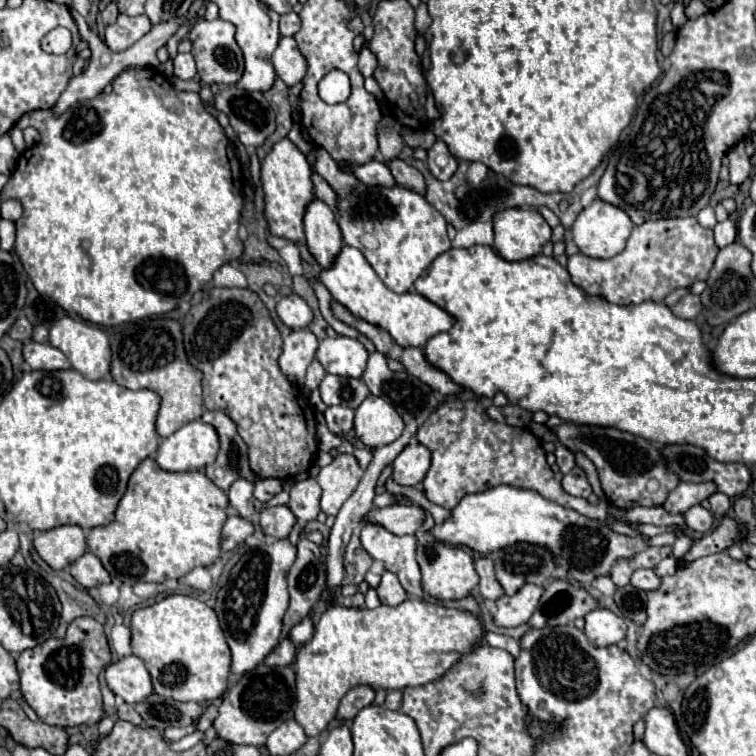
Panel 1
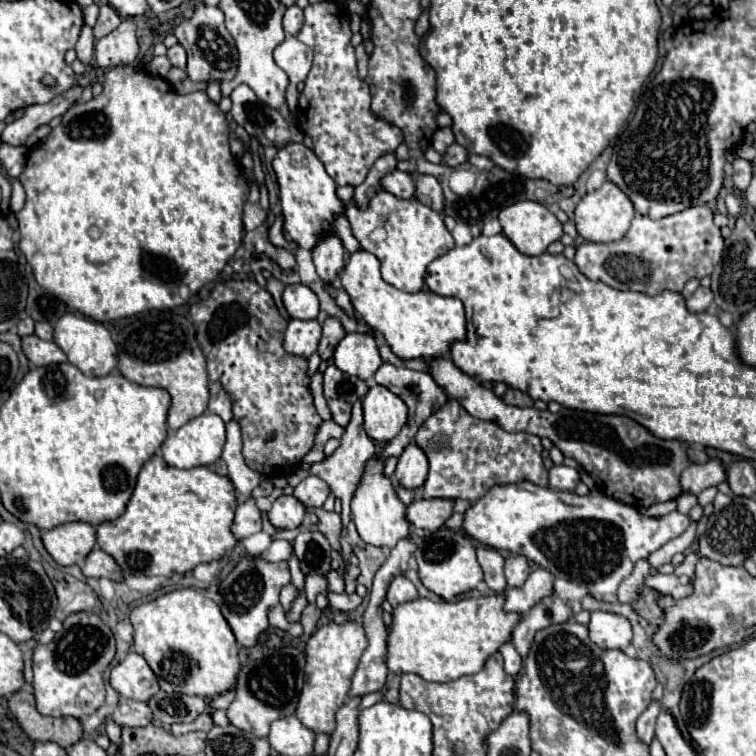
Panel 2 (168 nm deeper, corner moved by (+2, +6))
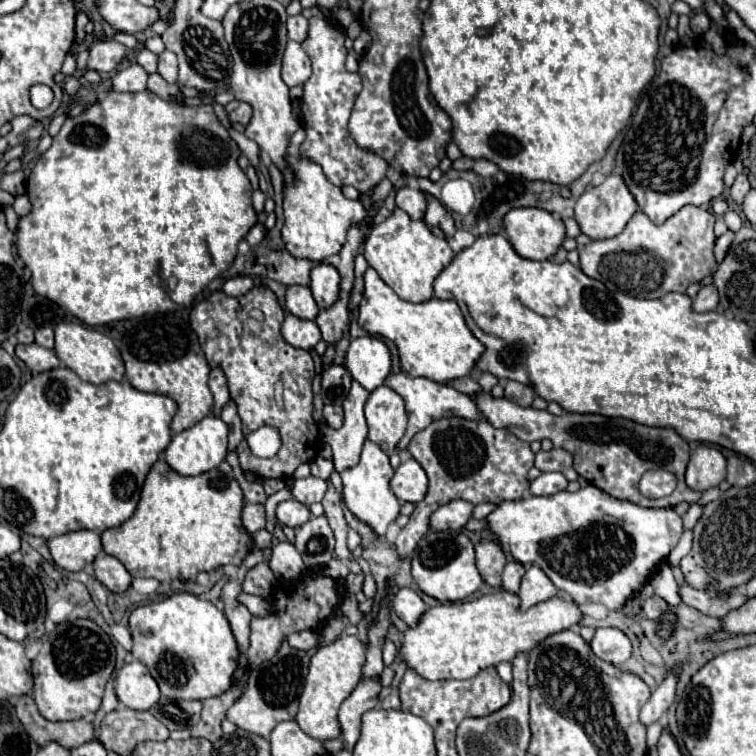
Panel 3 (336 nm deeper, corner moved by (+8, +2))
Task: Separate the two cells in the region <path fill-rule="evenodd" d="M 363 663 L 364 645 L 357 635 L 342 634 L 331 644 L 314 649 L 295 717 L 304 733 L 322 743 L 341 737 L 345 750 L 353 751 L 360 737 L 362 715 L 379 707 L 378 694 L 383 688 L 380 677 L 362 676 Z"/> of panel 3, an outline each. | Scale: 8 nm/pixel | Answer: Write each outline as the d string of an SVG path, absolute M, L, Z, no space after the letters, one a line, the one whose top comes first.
M342 634L331 644L320 645L314 649L295 717L296 723L304 733L322 743L341 737L339 708L362 680L363 663L364 645L357 635Z
M380 677L362 678L352 694L342 702L339 708L338 720L341 725L341 738L346 751L353 751L360 737L362 715L372 708L379 707L378 694L382 690Z

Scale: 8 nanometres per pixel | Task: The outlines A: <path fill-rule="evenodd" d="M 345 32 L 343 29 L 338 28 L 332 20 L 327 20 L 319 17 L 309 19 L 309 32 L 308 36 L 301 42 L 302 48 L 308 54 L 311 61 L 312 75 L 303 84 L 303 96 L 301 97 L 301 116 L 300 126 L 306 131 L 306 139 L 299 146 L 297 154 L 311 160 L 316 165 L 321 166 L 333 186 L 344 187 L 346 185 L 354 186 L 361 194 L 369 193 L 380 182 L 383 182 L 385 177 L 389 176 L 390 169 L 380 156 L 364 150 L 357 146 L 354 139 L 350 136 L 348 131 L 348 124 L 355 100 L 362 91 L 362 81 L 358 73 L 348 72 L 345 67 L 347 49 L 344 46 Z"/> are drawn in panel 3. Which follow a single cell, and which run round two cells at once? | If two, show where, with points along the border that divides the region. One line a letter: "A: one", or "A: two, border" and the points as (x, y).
A: one

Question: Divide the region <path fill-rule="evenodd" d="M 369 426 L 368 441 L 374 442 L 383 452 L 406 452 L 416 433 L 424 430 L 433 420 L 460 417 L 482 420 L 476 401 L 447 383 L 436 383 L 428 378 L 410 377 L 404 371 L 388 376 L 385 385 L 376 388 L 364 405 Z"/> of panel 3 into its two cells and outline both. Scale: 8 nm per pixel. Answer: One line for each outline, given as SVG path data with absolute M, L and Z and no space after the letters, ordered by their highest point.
M404 371L398 374L388 376L385 386L390 386L394 392L400 394L405 402L405 410L407 412L407 428L406 433L402 436L397 449L399 452L406 452L407 446L416 433L424 430L433 420L440 418L460 417L471 420L482 420L476 401L468 394L463 394L456 388L447 383L436 383L428 378L410 377Z
M380 386L372 391L364 405L369 426L368 441L374 442L383 452L398 451L397 446L407 428L405 402L390 388Z

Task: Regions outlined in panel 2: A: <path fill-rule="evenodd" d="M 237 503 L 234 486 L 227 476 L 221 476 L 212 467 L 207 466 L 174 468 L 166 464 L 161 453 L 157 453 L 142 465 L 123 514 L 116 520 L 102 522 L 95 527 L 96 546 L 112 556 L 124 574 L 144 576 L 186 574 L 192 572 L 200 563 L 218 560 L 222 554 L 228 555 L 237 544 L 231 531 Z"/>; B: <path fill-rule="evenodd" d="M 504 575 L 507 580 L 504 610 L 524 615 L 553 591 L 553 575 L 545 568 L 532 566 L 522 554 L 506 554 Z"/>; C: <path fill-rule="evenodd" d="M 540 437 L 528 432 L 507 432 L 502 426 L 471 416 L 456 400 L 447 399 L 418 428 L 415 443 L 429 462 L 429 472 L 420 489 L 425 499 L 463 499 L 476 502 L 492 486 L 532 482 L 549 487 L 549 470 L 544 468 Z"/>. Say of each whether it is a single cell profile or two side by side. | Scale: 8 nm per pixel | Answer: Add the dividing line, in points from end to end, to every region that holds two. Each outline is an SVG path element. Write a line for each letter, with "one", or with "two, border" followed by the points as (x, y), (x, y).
A: one
B: two, border (532, 566), (530, 573), (521, 585), (507, 587)
C: one

